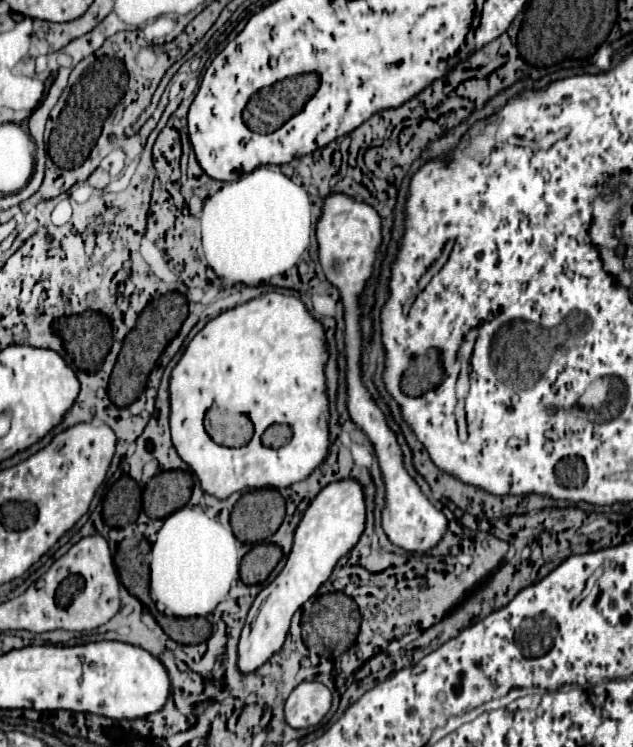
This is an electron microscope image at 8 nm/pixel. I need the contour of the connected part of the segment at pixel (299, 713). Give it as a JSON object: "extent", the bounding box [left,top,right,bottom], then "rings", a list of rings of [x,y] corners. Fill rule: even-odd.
{"extent":[286,682,332,728],"rings":[[[322,682],[298,684],[286,700],[286,722],[292,728],[316,726],[332,706],[332,692]]]}

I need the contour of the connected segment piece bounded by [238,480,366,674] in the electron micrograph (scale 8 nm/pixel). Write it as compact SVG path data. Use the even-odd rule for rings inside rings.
M338 480L320 490L320 494L312 500L308 510L304 512L302 522L296 528L294 546L288 554L284 570L260 590L248 612L238 642L238 668L242 674L256 672L282 648L294 612L318 592L318 588L330 578L336 562L358 544L364 532L364 524L366 502L364 486L360 482Z

